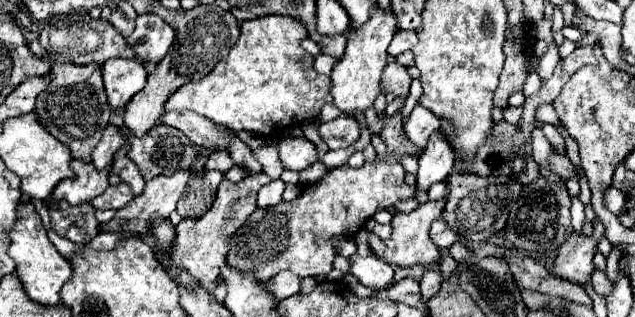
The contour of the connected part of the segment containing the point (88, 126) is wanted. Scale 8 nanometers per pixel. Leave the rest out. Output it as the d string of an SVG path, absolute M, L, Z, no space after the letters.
M53 64L47 88L39 94L35 114L39 124L55 136L59 142L69 146L71 156L83 162L91 162L91 152L99 144L103 130L109 124L109 104L97 66L73 66Z

